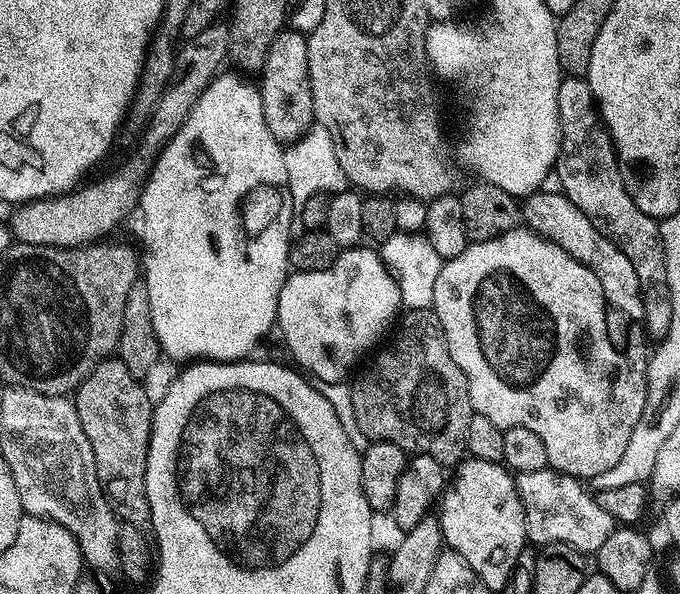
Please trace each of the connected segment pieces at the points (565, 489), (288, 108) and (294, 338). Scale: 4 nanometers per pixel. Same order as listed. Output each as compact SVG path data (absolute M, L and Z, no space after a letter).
M544 467L526 476L526 515L528 518L529 545L569 544L577 554L595 554L610 538L617 527L618 521L607 507L599 508L590 500L579 479L569 478L563 472L554 472Z
M285 30L277 34L266 54L258 81L262 110L270 134L281 146L292 146L303 139L314 123L314 98L308 73L308 41L299 32Z
M353 246L343 249L337 255L336 261L328 268L313 272L293 271L280 291L276 311L278 332L280 328L289 354L297 360L295 363L305 373L313 372L308 374L315 377L317 381L325 380L326 383L332 384L335 380L342 379L344 375L347 377L348 367L363 352L371 353L389 335L394 321L401 315L400 288L396 285L395 275L390 271L386 260L375 252L375 247L364 247Z

